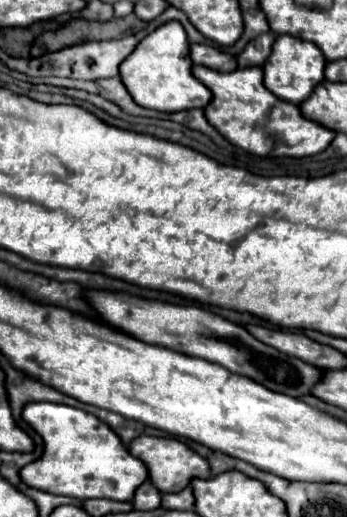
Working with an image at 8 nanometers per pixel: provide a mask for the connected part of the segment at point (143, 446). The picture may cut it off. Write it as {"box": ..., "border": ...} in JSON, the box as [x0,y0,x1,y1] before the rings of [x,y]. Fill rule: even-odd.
{"box":[130,434,210,492],"border":[[[144,434],[130,444],[130,452],[148,466],[150,480],[156,484],[160,492],[180,492],[190,484],[192,478],[210,478],[210,464],[190,446],[186,446],[176,438],[160,438]]]}

